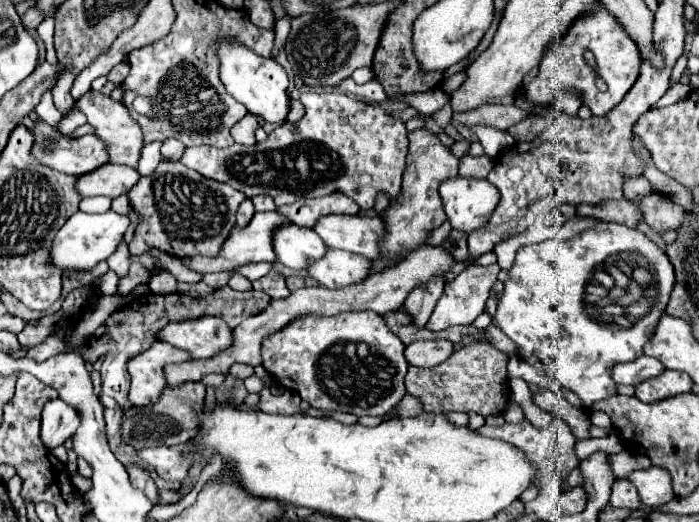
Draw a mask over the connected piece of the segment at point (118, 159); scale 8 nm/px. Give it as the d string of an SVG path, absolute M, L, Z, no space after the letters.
M90 90L88 94L84 94L74 104L74 110L80 110L82 114L86 114L88 124L92 124L96 128L96 136L106 142L108 152L110 152L110 162L138 168L140 150L144 148L144 134L142 134L142 128L138 126L138 122L130 116L130 112L124 104L114 102L110 96L102 96L100 92Z

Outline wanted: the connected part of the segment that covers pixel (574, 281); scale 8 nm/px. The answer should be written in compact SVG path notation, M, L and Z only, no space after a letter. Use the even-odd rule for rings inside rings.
M598 222L596 226L590 226L588 230L578 234L576 238L546 240L518 250L514 266L510 268L508 278L504 282L496 314L492 316L492 324L500 328L510 340L516 342L518 356L522 360L526 360L540 372L556 378L564 388L572 390L582 400L584 408L590 408L594 402L616 394L612 366L620 362L632 362L644 354L642 352L644 344L648 342L648 338L652 338L658 320L666 310L672 288L674 288L674 266L670 264L668 256L644 232L620 224ZM624 252L628 252L630 256L638 254L638 262L646 264L646 268L654 274L654 294L644 296L642 300L630 304L628 308L606 308L614 300L610 298L610 290L598 284L594 272L606 258Z

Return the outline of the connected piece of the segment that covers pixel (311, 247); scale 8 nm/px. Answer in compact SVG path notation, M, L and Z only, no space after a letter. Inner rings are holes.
M290 224L274 234L274 250L284 266L304 272L316 258L326 254L326 244L314 230Z

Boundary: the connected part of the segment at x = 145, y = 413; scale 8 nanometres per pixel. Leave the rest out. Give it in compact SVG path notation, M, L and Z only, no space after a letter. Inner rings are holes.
M194 382L194 384L182 384L178 388L164 390L154 406L146 406L142 410L130 408L128 412L124 412L124 424L122 424L124 442L132 444L138 450L150 446L162 446L162 444L172 446L172 444L190 442L198 430L198 412L202 410L204 398L206 398L204 384Z

